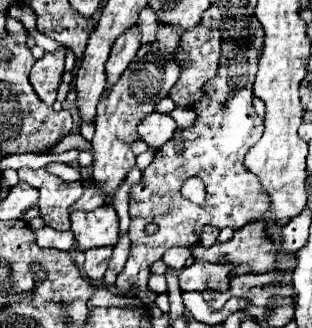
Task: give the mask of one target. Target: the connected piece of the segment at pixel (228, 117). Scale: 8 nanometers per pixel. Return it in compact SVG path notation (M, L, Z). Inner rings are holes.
M228 39L222 41L220 67L218 67L216 75L212 77L212 81L208 81L202 87L204 97L192 105L192 109L196 111L194 125L190 125L186 129L176 129L172 139L156 151L154 161L142 171L140 185L136 189L130 189L130 219L132 219L130 233L128 233L130 235L130 257L126 261L124 271L118 275L118 279L114 283L114 287L120 293L132 291L144 303L154 301L156 295L148 289L150 267L152 267L152 263L162 259L166 249L176 247L176 245L194 247L200 241L202 227L206 227L206 225L216 227L216 229L230 227L230 229L236 231L236 229L242 229L244 225L248 225L252 221L264 219L264 215L268 211L268 195L264 195L264 191L260 191L258 179L252 173L244 171L244 163L242 163L246 151L262 137L262 131L264 131L264 123L256 115L254 105L252 105L252 97L254 97L252 85L254 85L254 77L256 77L256 61L258 61L258 51L254 47L248 47L248 45L242 45L242 43L236 43L236 41L228 41ZM178 145L184 147L182 155L174 151ZM188 177L200 177L204 181L204 185L206 185L204 205L194 205L180 195L182 183ZM148 223L158 225L156 233L152 233L152 235L146 233Z

